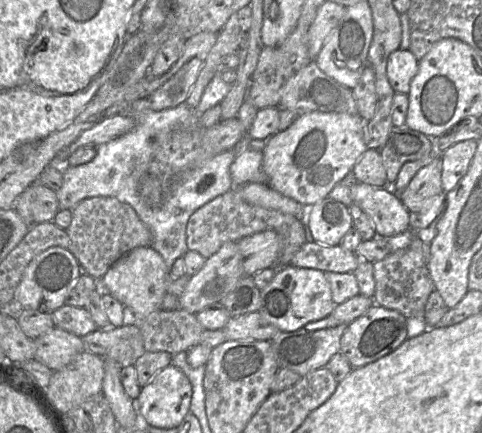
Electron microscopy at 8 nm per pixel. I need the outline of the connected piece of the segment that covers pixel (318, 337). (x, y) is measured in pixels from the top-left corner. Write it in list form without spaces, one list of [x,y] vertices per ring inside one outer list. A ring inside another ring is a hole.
[[[329,315],[319,321],[311,322],[293,332],[282,332],[272,340],[272,348],[279,368],[287,368],[300,376],[325,367],[331,357],[340,352],[341,337],[348,325]]]

